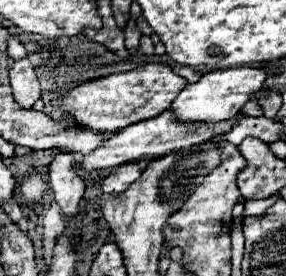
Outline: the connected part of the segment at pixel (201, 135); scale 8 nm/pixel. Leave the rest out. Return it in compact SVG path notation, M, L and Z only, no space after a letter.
M165 110L163 114L159 114L151 120L143 120L143 122L137 122L137 124L131 124L131 126L119 130L105 144L101 144L95 152L85 156L81 168L83 170L101 170L101 168L119 166L119 164L125 164L125 162L149 160L149 158L163 156L163 154L173 152L173 150L181 150L181 148L189 148L189 146L199 144L199 142L207 142L215 136L225 136L227 132L231 132L231 128L235 124L237 124L237 116L233 116L229 120L223 120L223 122L215 122L215 124L207 124L207 122L181 122L179 124L173 110Z

